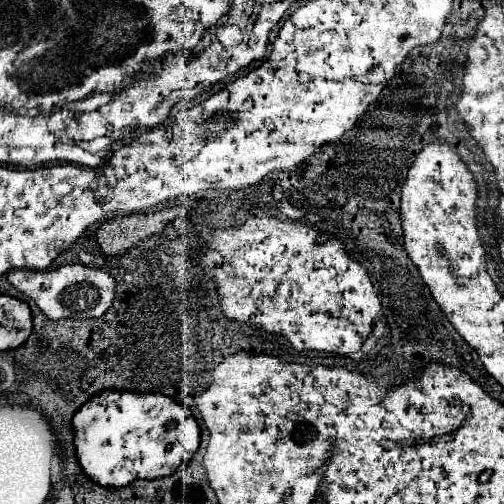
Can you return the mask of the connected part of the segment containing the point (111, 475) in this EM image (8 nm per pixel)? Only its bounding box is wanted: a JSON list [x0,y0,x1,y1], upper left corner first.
[71,391,201,487]

